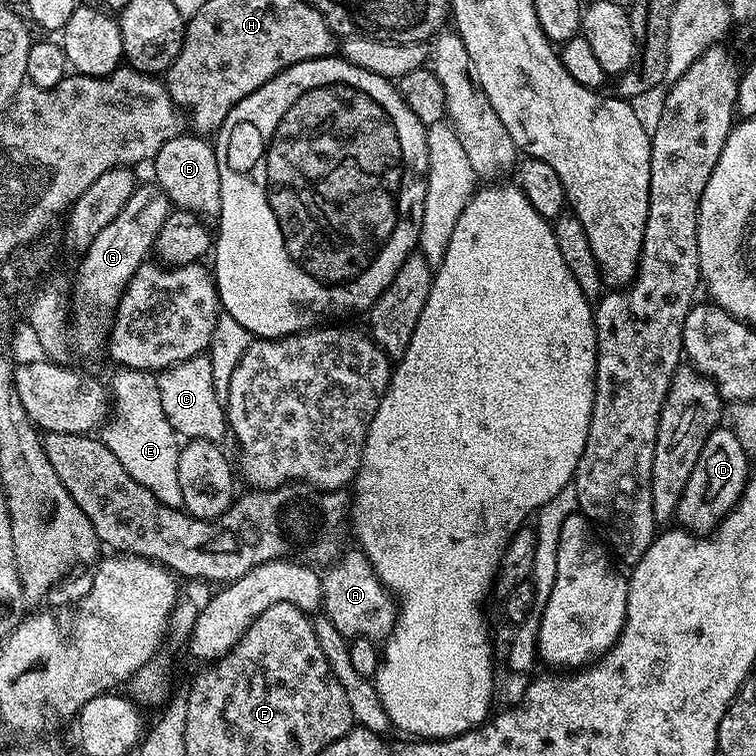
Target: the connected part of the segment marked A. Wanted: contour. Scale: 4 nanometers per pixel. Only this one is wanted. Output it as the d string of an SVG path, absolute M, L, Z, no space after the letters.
M359 550L345 551L340 559L332 561L323 569L320 582L322 612L338 626L343 636L362 640L387 641L396 625L397 601L380 583L376 567L368 555Z

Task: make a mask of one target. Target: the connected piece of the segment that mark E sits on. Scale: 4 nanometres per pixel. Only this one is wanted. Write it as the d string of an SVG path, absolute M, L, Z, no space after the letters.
M119 367L116 372L110 383L113 414L101 425L98 439L136 482L158 498L160 504L180 508L182 486L178 486L178 458L182 446L180 436L163 412L158 376L133 368Z

